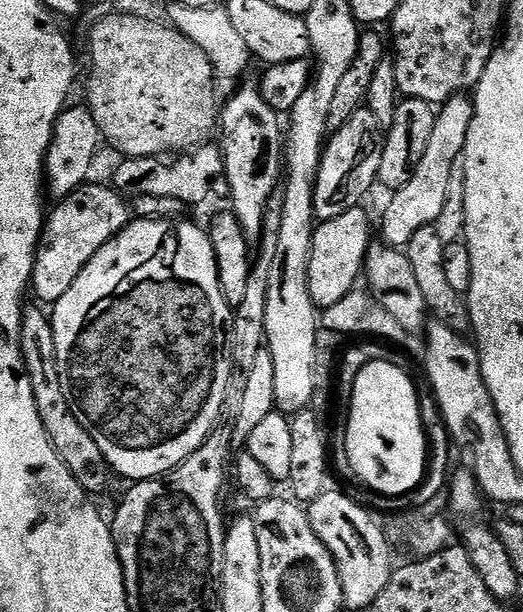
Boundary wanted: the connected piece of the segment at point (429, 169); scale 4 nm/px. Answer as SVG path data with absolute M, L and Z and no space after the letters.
M460 94L440 104L435 117L435 129L431 129L427 150L419 160L419 165L415 165L411 181L407 181L407 185L403 185L388 196L389 204L381 215L380 238L390 247L403 249L419 229L436 224L439 213L443 213L443 201L447 201L447 185L451 185L451 169L465 154L465 142L472 120L472 98Z

